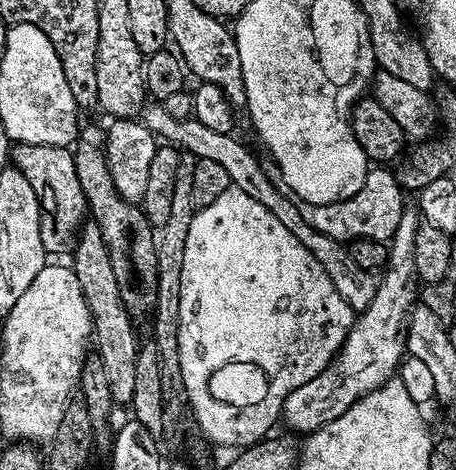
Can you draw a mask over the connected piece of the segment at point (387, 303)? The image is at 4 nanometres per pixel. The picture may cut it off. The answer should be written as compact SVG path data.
M405 209L402 220L398 220L398 232L394 232L391 243L388 246L388 267L383 271L379 279L376 293L372 296L372 302L366 309L359 311L358 317L348 333L346 340L340 345L336 357L328 363L328 366L314 380L302 384L302 388L294 388L290 396L286 396L282 411L282 422L285 422L292 431L300 436L308 436L317 430L321 430L330 420L338 420L342 412L346 412L358 400L362 400L370 392L380 389L388 383L388 379L399 371L402 359L406 354L405 330L408 315L412 313L418 302L418 279L416 265L414 264L414 236L418 232L422 219L415 209Z

